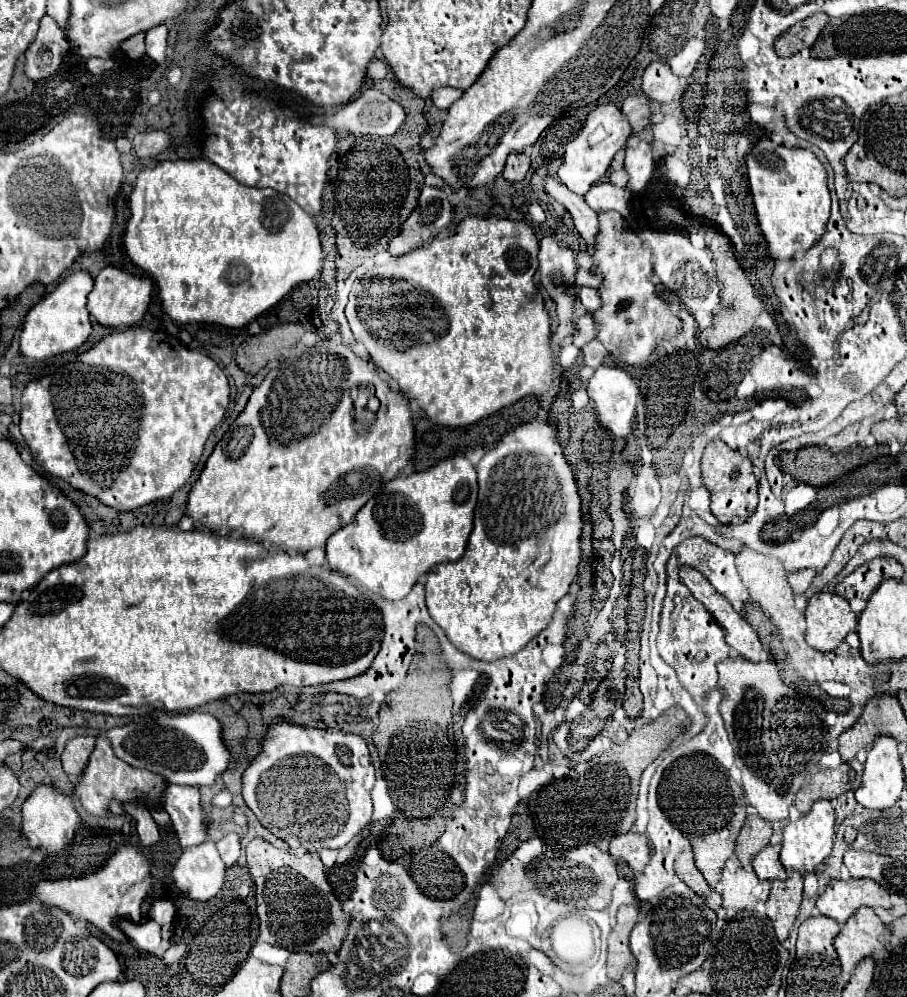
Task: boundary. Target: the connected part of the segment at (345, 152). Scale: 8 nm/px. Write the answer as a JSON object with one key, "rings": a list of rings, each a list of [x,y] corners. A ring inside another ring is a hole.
{"rings":[[[389,66],[385,78],[377,80],[375,86],[391,98],[403,100],[401,104],[407,112],[407,118],[395,136],[357,136],[349,148],[335,148],[331,154],[325,198],[329,198],[329,204],[333,206],[331,224],[335,228],[337,242],[337,270],[339,274],[343,272],[343,276],[365,258],[387,250],[389,240],[399,234],[401,224],[415,210],[421,192],[419,186],[423,186],[423,150],[419,148],[419,138],[425,130],[423,100],[413,100],[417,98],[413,90],[397,86]]]}

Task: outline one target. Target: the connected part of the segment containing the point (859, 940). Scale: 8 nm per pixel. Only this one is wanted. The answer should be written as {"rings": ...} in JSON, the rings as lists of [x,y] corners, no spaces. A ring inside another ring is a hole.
{"rings":[[[859,908],[835,938],[835,950],[839,954],[843,976],[851,976],[851,970],[867,958],[875,956],[891,940],[889,928],[871,908]]]}

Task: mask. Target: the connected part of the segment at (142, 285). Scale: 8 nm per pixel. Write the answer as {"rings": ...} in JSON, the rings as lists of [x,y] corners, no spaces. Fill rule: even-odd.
{"rings":[[[105,266],[99,276],[95,278],[95,286],[87,298],[87,310],[89,314],[103,326],[111,328],[129,328],[137,326],[143,320],[143,314],[149,308],[153,292],[151,278],[145,276],[133,276],[129,272],[123,272],[113,266]]]}

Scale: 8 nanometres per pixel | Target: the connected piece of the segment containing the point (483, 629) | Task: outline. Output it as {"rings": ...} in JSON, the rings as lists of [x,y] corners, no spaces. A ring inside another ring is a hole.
{"rings":[[[539,410],[537,420],[517,426],[507,436],[501,438],[493,448],[490,448],[481,458],[481,462],[476,466],[477,474],[479,474],[479,504],[475,508],[475,528],[469,536],[469,546],[465,550],[465,556],[457,562],[449,562],[449,564],[437,564],[433,568],[433,572],[427,574],[427,584],[431,586],[427,592],[427,608],[431,618],[445,630],[447,638],[465,654],[469,654],[475,660],[499,660],[505,656],[513,656],[517,654],[529,640],[533,640],[535,636],[539,636],[551,622],[553,612],[557,602],[569,592],[577,572],[579,572],[579,562],[581,562],[581,546],[579,546],[579,538],[581,538],[581,530],[583,530],[583,520],[581,520],[581,498],[577,494],[577,484],[575,484],[575,476],[567,464],[567,458],[563,456],[557,432],[553,428],[552,423],[547,421],[547,412]]]}

